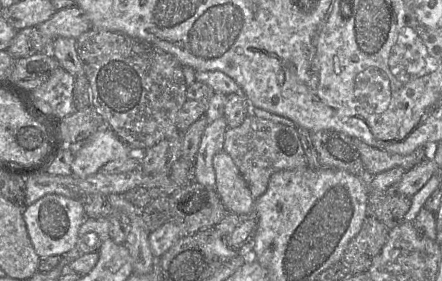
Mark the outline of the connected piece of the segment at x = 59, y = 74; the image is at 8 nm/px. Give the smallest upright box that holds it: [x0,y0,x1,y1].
[29,67,75,118]

